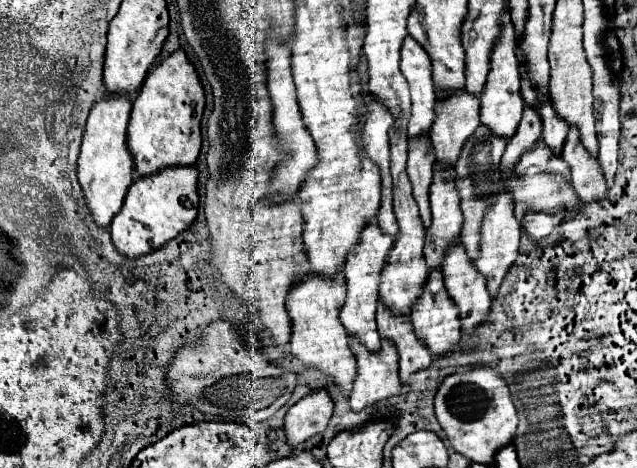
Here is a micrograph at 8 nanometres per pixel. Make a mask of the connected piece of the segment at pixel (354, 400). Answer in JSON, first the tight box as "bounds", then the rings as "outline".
{"bounds":[349,339,401,413],"outline":[[[351,339],[349,345],[357,359],[357,379],[349,397],[349,405],[355,413],[361,413],[369,403],[379,403],[401,391],[397,377],[397,351],[389,341],[381,339],[379,353],[369,353],[355,339]]]}

